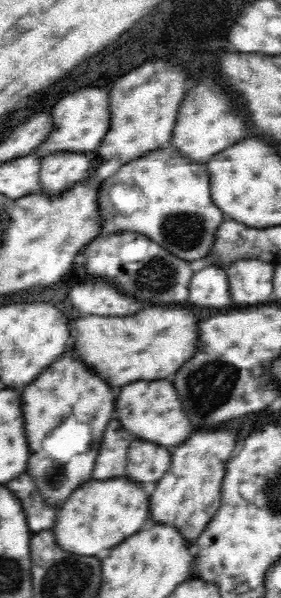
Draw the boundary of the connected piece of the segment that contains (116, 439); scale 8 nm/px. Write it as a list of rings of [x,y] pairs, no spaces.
[[[111,420],[103,442],[99,446],[96,463],[91,478],[95,480],[109,480],[124,477],[127,466],[127,452],[131,446],[133,436],[127,434],[117,420]]]

